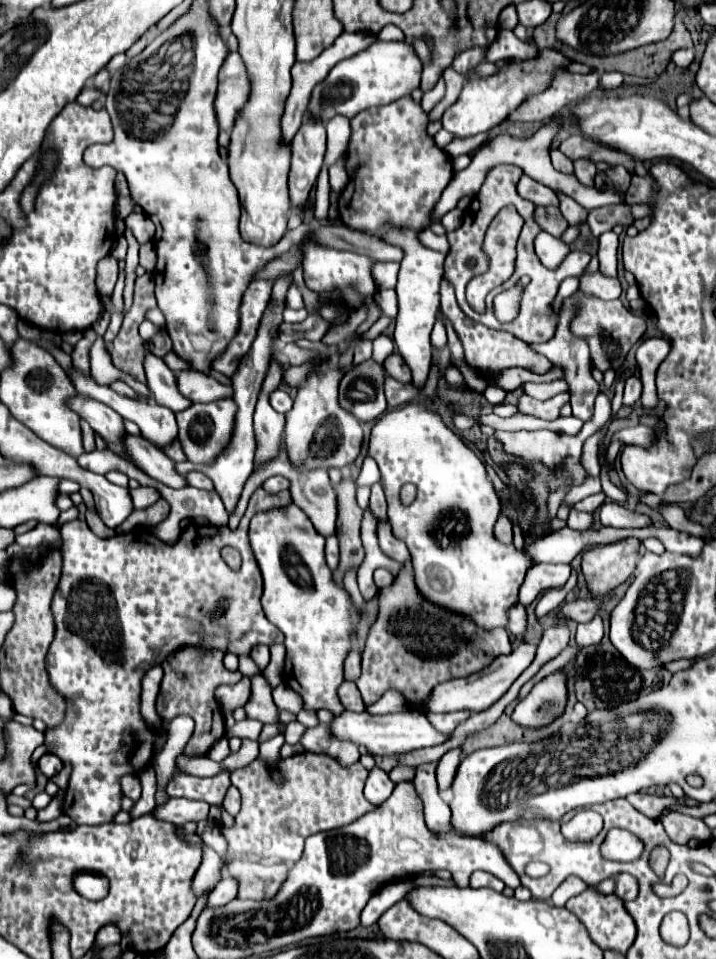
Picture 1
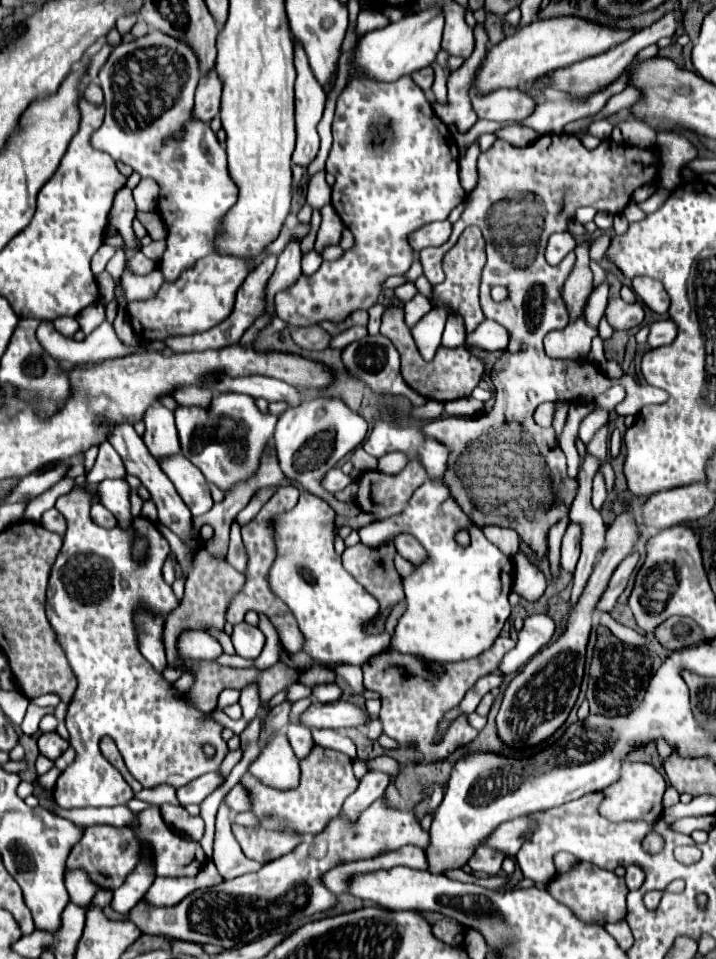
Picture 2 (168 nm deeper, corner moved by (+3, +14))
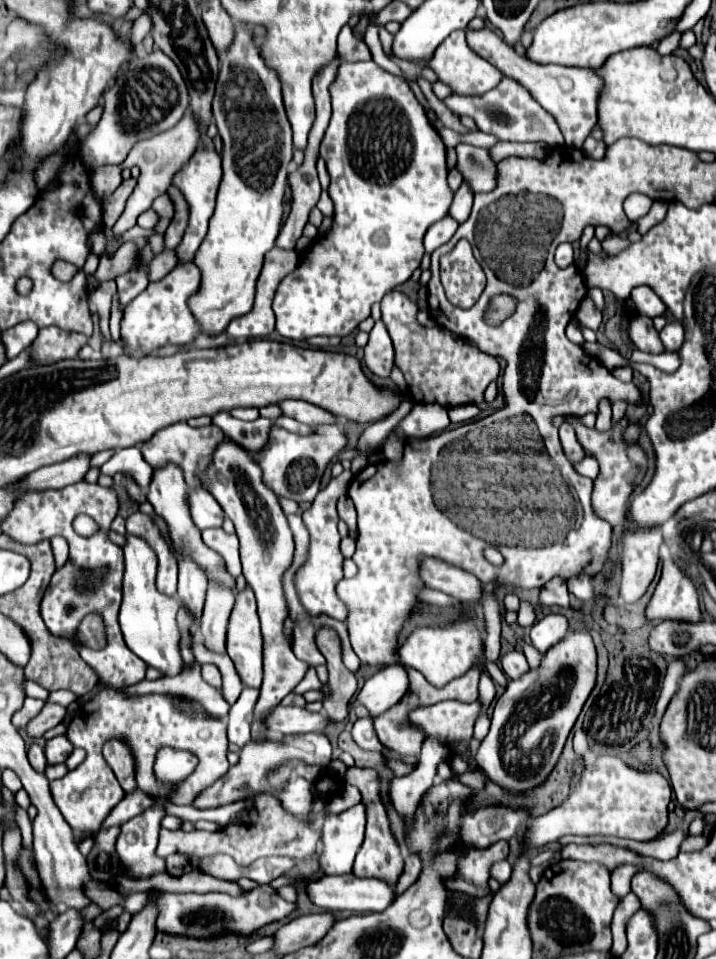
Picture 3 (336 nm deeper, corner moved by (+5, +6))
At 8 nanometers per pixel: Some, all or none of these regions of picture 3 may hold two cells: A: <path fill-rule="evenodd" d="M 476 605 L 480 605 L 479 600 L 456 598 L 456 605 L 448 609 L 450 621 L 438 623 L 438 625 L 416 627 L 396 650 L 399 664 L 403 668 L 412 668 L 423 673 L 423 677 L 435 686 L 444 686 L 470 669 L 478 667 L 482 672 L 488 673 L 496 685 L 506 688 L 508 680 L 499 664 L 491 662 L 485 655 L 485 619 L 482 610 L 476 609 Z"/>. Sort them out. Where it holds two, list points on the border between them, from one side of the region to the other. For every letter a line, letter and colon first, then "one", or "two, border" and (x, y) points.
A: one

